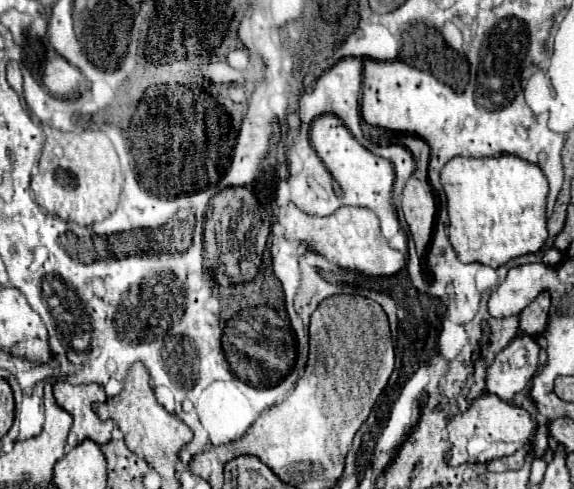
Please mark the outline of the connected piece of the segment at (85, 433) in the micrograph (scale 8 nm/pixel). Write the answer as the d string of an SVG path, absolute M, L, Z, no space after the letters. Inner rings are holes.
M55 382L53 394L57 406L67 410L73 416L73 428L69 432L69 446L77 446L83 440L93 440L97 444L107 444L111 440L111 430L115 428L113 420L101 420L93 412L93 402L103 402L105 390L99 384L69 384Z

